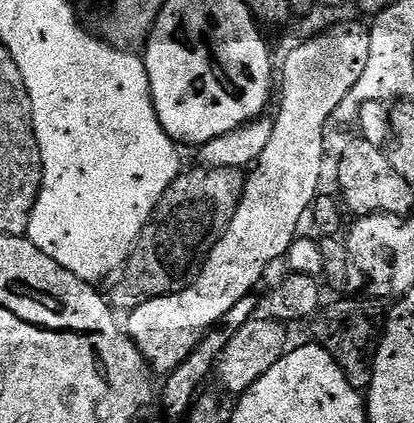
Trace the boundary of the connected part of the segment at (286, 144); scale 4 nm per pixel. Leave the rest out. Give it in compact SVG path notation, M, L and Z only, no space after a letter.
M342 22L299 46L294 46L286 54L280 70L280 86L282 82L282 95L277 95L278 114L274 118L272 140L268 140L268 148L264 148L257 162L249 171L246 187L242 193L240 204L228 224L228 228L220 236L220 240L206 257L198 275L189 286L185 286L178 294L165 294L159 298L149 298L135 310L129 311L125 319L124 329L136 348L145 356L155 375L165 376L170 374L200 344L200 340L209 330L213 330L232 307L244 296L254 294L254 285L262 278L262 273L274 261L285 259L290 245L299 237L298 225L302 217L307 217L308 211L313 207L315 198L318 197L317 185L319 183L320 158L323 153L323 129L326 123L334 118L334 110L340 108L340 100L348 96L352 84L360 80L364 72L364 64L368 58L368 44L370 43L370 26L361 26L358 22Z

